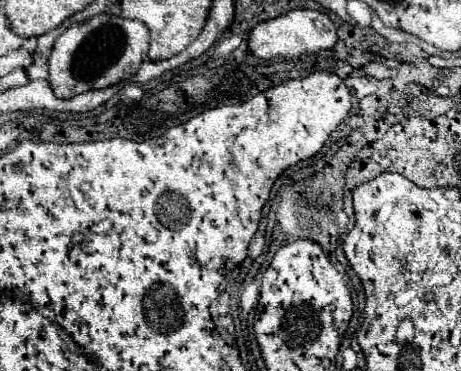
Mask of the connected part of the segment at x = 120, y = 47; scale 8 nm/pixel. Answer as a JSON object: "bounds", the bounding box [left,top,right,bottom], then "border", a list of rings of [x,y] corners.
{"bounds":[48,15,148,99],"border":[[[96,15],[82,23],[72,23],[54,43],[48,59],[50,87],[58,99],[72,99],[86,91],[112,87],[134,75],[148,53],[148,27],[136,19],[116,15]]]}

